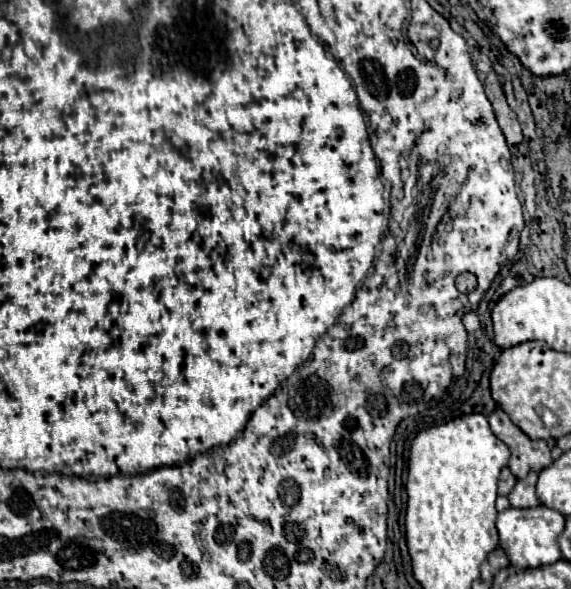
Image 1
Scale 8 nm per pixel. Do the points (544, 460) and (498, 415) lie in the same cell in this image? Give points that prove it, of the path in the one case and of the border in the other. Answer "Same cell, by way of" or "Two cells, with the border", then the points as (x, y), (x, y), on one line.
Same cell, by way of (535, 456), (520, 440), (505, 418)

